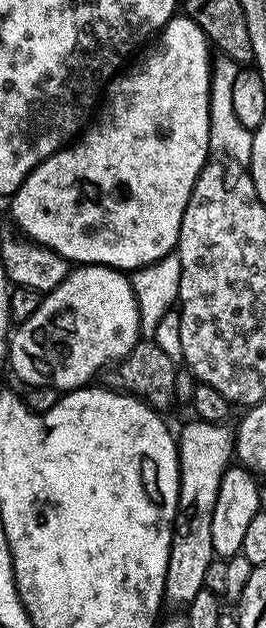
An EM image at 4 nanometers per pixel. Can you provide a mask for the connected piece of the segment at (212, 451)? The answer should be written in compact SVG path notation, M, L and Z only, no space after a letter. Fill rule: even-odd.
M190 419L190 422L182 429L182 434L179 432L176 437L176 444L178 446L178 510L174 516L174 534L170 540L170 554L168 555L168 571L166 572L166 596L165 600L170 601L174 605L179 605L179 607L185 606L192 599L196 599L196 595L204 588L206 584L204 583L204 575L208 575L208 563L215 561L216 556L212 547L212 515L213 507L216 505L217 491L221 485L222 476L224 475L226 469L229 469L232 465L232 458L234 457L234 433L232 432L231 426L229 429L229 424L223 423L217 425L216 423L204 423L203 421L197 419Z

